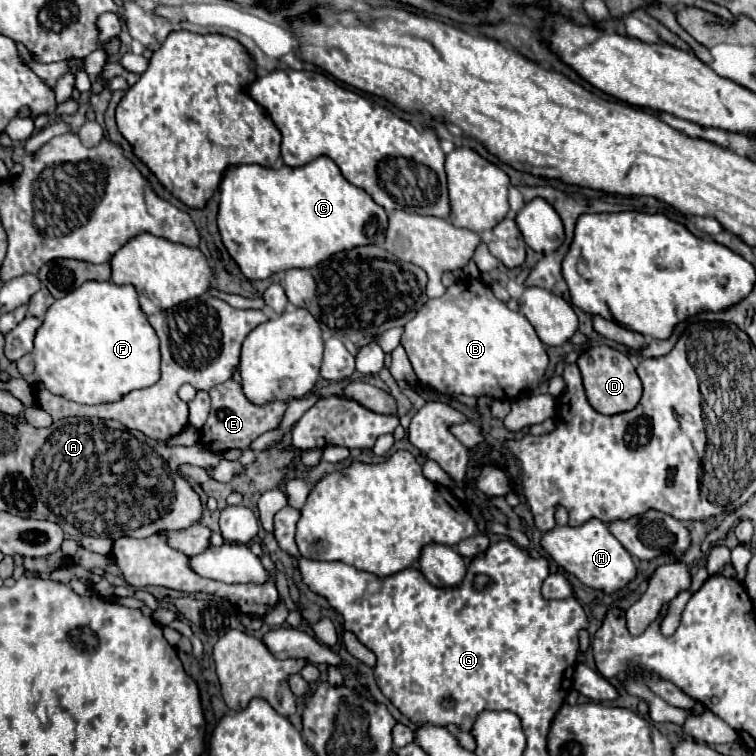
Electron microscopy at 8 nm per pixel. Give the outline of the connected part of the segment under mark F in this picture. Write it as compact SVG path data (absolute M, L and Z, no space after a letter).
M87 281L79 289L57 299L45 313L43 325L35 335L33 349L35 375L47 385L47 391L83 405L101 405L119 401L135 389L151 387L159 381L159 339L139 307L133 285L115 285L111 281Z

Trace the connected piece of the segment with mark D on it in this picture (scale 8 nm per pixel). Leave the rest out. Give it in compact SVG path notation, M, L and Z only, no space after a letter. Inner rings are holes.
M599 345L599 347L587 349L579 357L577 365L583 375L587 399L595 411L599 411L603 415L617 415L617 413L631 411L639 403L643 387L641 387L641 381L635 373L635 367L631 365L631 361L625 353L621 353L613 347L607 347L607 345Z

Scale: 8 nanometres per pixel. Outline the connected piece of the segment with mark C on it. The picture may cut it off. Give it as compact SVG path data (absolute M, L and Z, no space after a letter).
M317 157L303 167L265 169L261 165L239 165L227 169L223 175L219 203L219 231L223 245L233 261L239 265L247 279L267 279L273 273L287 269L311 269L343 249L355 249L359 245L383 245L387 231L387 213L377 205L363 189L351 185L329 157Z

